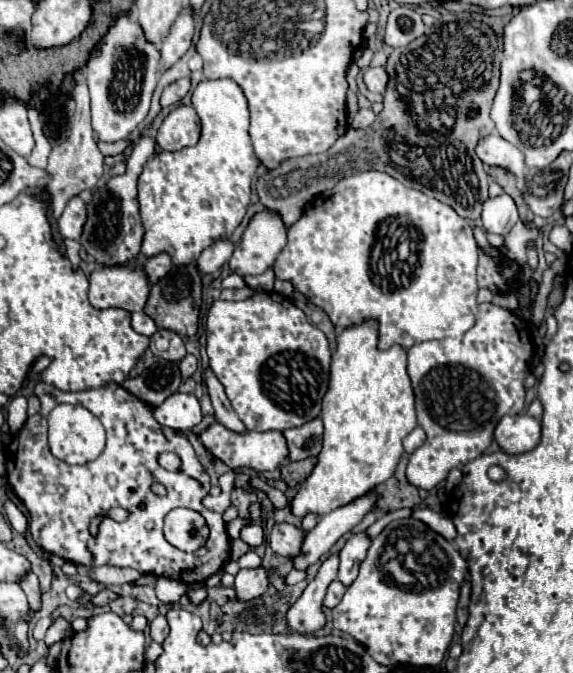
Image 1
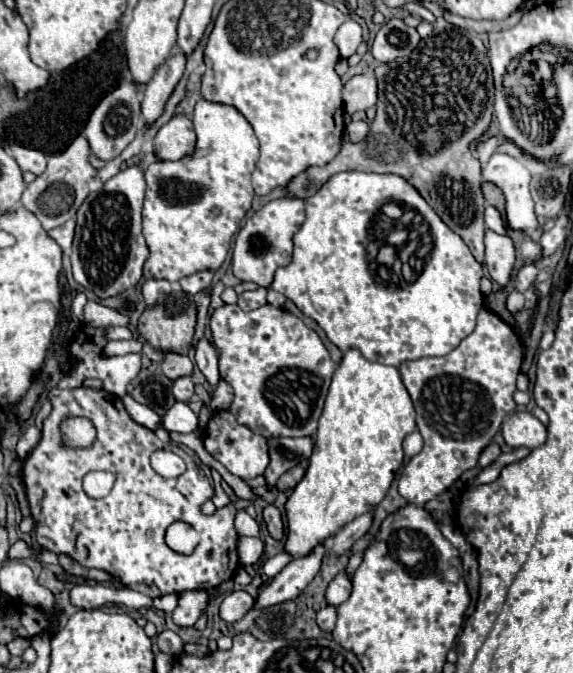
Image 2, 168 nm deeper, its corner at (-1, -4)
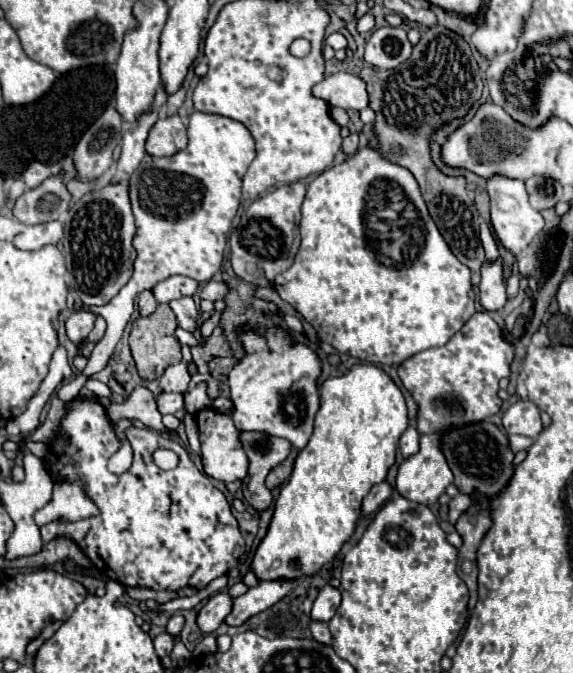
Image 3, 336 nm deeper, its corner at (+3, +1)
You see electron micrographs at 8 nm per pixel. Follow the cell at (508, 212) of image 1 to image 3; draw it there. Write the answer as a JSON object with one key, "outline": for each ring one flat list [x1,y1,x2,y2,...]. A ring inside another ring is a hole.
{"outline":[[502,259,496,263,484,263,480,289,480,305,484,311,496,313,506,303,506,287,502,283]]}

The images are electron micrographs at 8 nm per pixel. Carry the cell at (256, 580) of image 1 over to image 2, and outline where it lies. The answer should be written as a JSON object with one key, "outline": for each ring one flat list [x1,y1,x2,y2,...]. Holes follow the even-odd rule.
{"outline":[[234,590,224,598,220,606,220,616,226,622,238,622,240,618,244,618,244,614,248,614,248,610,252,610,254,602,256,600,246,590]]}

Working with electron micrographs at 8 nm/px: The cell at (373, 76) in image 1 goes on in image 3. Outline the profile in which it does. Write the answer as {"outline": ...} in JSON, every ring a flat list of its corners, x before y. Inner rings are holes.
{"outline":[[334,73,324,77,318,85,312,87,312,95,324,99,328,105,342,109,364,109,368,107,366,83,352,73]]}

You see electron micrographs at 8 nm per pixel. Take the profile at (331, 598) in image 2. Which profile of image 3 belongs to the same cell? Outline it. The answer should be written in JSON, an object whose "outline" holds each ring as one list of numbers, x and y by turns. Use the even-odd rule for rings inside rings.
{"outline":[[330,585,322,587,314,601,314,607,312,607,312,621,328,623,334,617,338,605,340,605,340,591]]}

